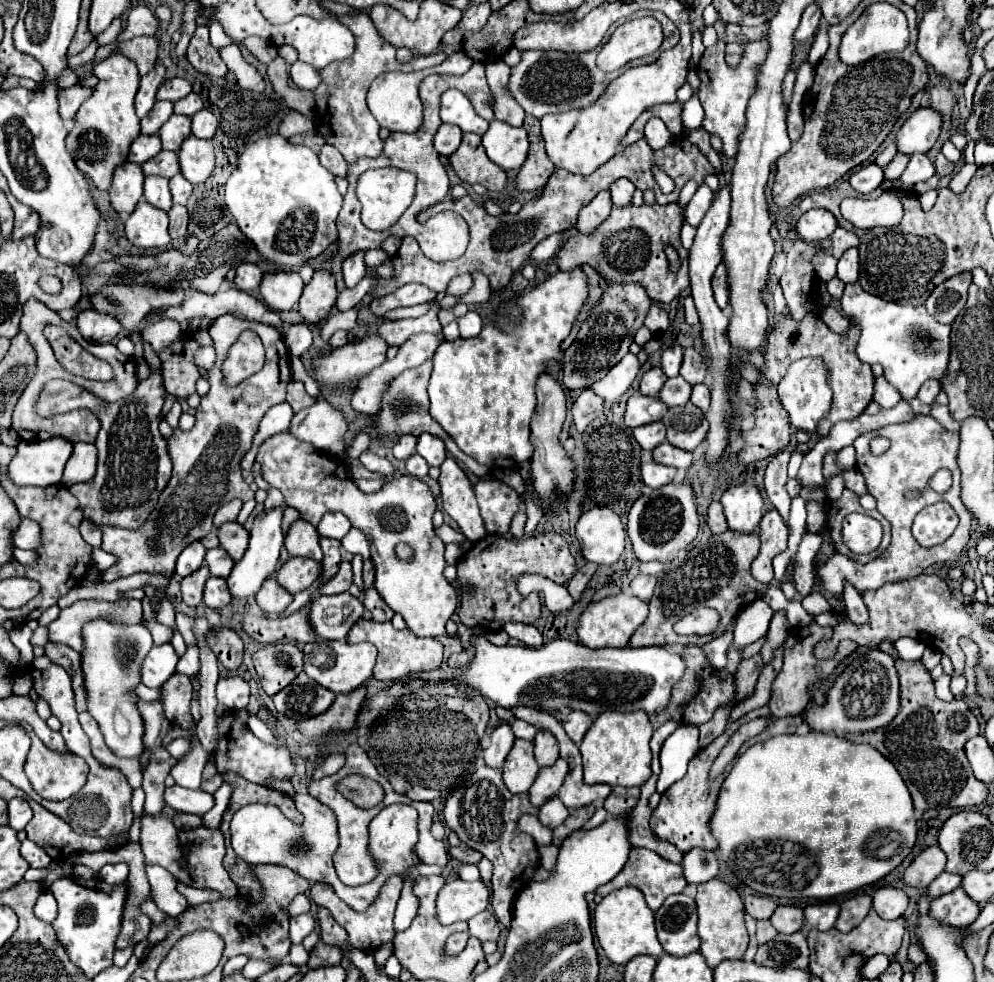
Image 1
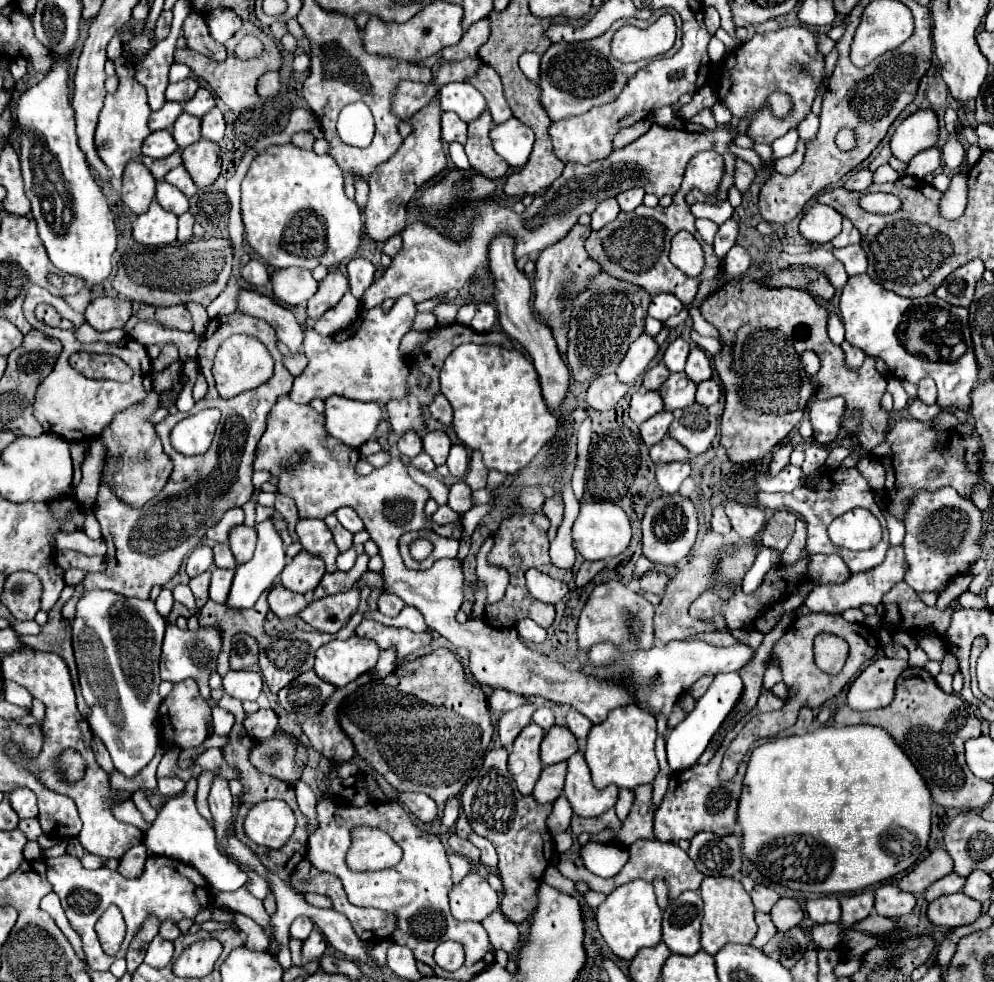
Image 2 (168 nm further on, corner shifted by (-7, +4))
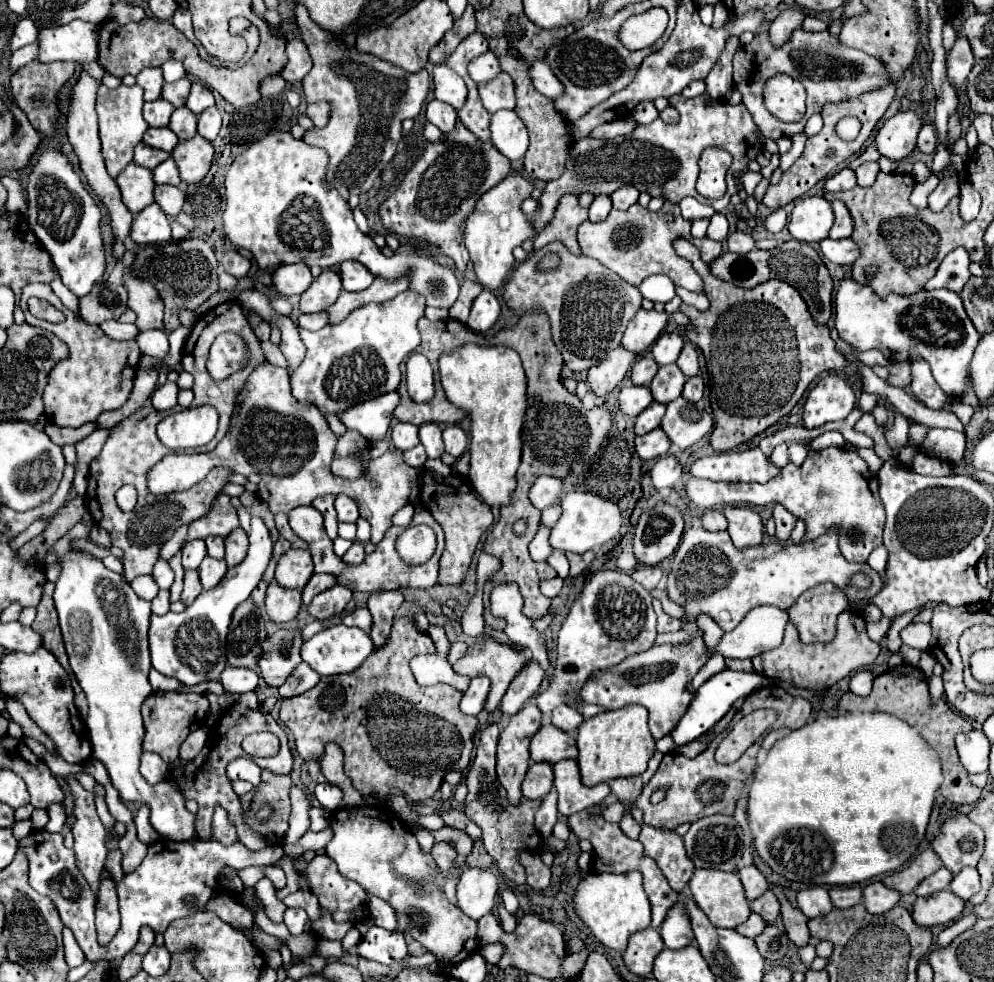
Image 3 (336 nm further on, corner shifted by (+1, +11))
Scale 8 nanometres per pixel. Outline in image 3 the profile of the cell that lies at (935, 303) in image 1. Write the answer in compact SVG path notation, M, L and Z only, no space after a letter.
M964 247L954 249L946 255L946 259L940 263L936 275L926 283L924 289L950 289L954 293L960 293L962 287L970 279L970 257Z

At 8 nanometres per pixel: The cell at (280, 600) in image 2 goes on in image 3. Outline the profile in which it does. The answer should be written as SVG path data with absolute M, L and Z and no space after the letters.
M270 583L266 589L266 613L272 621L290 621L296 617L302 605L298 589L284 589L278 583Z

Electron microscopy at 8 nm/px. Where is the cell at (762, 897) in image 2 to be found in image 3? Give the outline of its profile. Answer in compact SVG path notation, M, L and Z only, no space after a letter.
M754 865L740 869L740 881L744 885L744 891L746 891L746 899L748 901L754 901L760 895L764 895L764 891L768 891L766 877Z

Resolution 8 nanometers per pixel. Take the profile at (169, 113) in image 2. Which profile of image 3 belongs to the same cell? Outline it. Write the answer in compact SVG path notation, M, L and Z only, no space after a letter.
M166 99L144 103L144 119L150 127L166 127L172 111L174 111L174 105L168 103Z

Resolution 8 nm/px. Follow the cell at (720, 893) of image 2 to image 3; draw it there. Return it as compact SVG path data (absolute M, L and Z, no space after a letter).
M696 869L694 877L690 879L690 891L694 903L704 911L704 915L710 919L714 927L736 929L750 915L750 905L744 897L744 889L736 873L724 873L718 869Z

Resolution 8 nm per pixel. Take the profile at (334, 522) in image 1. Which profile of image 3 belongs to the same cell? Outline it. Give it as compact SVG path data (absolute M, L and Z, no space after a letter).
M346 495L336 497L334 507L336 507L336 513L338 513L338 521L340 523L356 523L356 519L360 517L358 515L358 505L350 497L346 497Z

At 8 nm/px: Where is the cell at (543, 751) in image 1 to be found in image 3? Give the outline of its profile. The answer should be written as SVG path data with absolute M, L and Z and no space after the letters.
M544 723L532 737L530 755L534 761L556 763L560 759L578 757L578 749L576 749L576 741L572 739L570 733L560 731L552 723Z

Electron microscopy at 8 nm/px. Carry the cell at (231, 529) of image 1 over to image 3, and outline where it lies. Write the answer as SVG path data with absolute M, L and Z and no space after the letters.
M238 527L224 541L226 541L224 561L228 563L228 567L236 567L238 563L244 561L244 555L248 551L248 535L246 535L246 531L242 527Z

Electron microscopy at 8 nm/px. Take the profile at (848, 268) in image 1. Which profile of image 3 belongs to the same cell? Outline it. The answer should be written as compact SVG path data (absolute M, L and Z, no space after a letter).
M824 239L820 241L820 249L824 253L826 259L830 259L836 265L852 265L858 255L860 255L860 247L852 241L852 239Z

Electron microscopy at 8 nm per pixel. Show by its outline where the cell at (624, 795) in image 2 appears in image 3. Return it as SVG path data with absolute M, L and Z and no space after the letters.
M610 801L610 803L604 807L602 815L604 815L606 821L614 821L614 823L618 823L618 821L622 819L622 815L624 815L624 807L622 807L620 801Z

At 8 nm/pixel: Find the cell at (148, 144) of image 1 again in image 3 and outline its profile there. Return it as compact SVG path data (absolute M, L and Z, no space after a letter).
M160 127L160 129L148 129L142 137L144 143L148 143L154 149L162 149L162 151L172 151L178 143L178 137L168 129L168 127Z

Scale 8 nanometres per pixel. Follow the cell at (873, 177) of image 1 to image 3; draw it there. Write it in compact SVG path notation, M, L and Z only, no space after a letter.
M844 167L842 171L838 171L836 175L832 175L826 185L824 185L824 191L830 191L830 193L838 193L838 191L848 191L848 189L854 189L856 187L856 173L848 167Z

